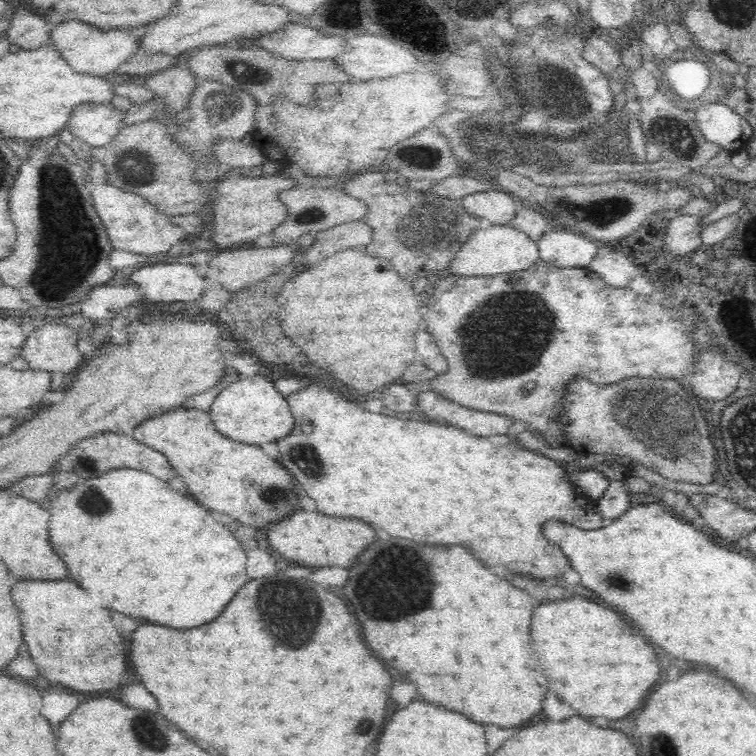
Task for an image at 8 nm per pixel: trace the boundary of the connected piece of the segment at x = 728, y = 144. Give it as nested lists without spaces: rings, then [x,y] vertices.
[[[724,104],[700,106],[694,114],[696,125],[707,142],[714,142],[722,150],[736,152],[747,146],[753,136],[752,127],[745,117]]]

